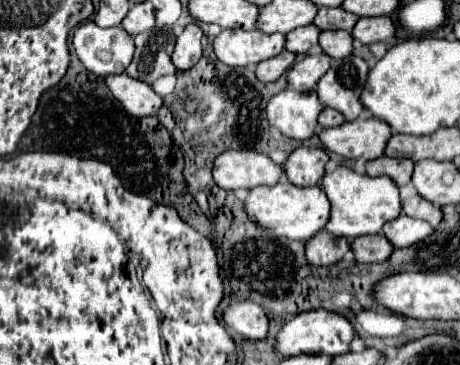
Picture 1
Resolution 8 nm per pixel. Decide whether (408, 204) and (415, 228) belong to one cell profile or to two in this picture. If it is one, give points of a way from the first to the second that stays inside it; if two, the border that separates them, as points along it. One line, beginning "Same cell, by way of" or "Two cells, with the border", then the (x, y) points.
Two cells, with the border (402, 214), (408, 215), (409, 217), (424, 219), (435, 228)

